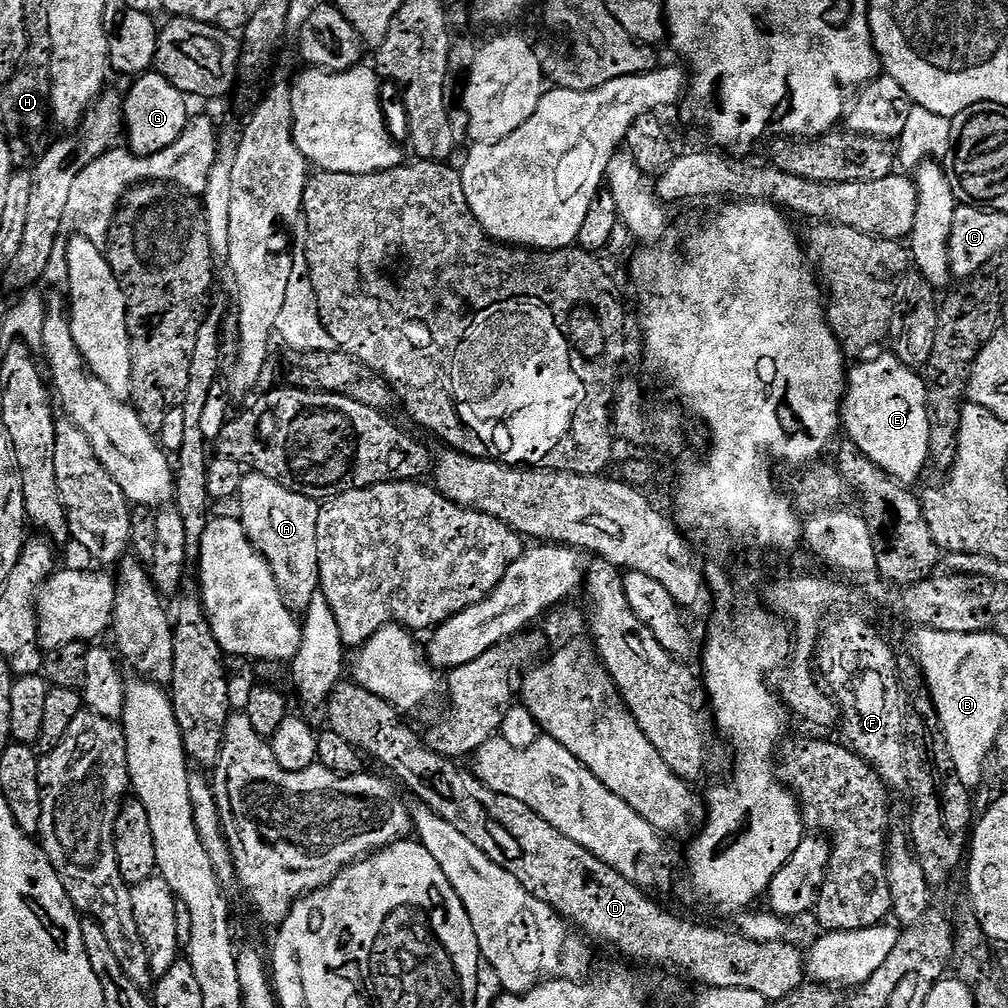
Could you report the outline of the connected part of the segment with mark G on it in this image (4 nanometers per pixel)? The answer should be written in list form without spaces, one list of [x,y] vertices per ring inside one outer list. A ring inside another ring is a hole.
[[[155,70],[143,73],[133,84],[136,85],[124,96],[123,131],[126,140],[128,136],[126,144],[138,156],[152,156],[165,150],[182,135],[190,119],[189,101],[173,81],[167,80]]]

